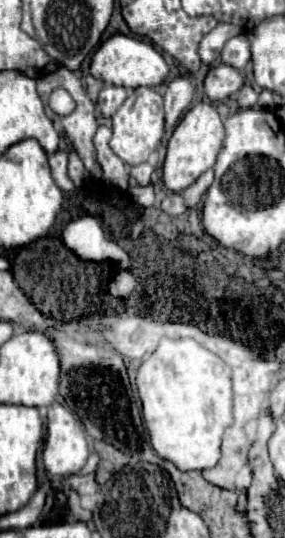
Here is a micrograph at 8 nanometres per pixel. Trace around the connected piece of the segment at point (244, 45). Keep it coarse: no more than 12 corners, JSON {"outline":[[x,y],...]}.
{"outline":[[246,35],[226,41],[220,61],[244,69],[250,61]]}

